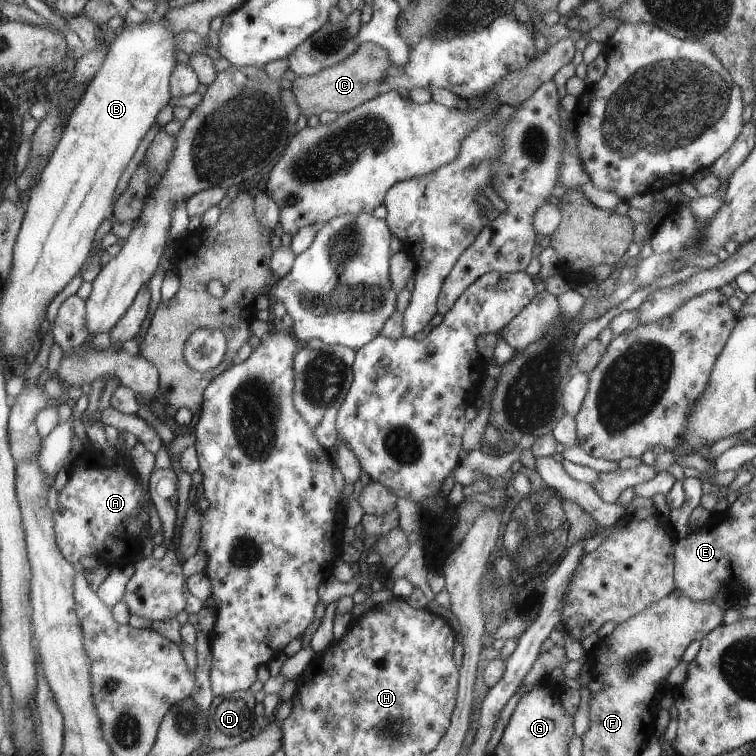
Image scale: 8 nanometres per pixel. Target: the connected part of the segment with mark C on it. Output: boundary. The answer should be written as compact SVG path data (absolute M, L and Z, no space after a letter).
M364 41L341 62L321 69L312 75L295 77L291 91L300 108L300 113L303 113L306 118L310 115L318 116L324 110L336 112L338 115L379 95L378 88L390 66L387 51L383 47Z

